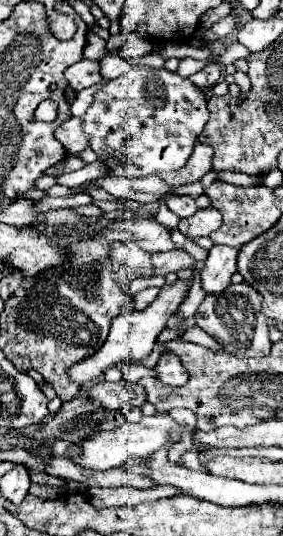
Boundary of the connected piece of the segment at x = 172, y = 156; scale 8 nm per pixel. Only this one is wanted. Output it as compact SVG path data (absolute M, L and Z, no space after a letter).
M132 66L124 76L110 80L96 92L94 102L82 118L84 132L90 134L90 148L98 154L98 160L108 166L112 176L133 179L157 171L172 172L182 168L193 152L198 134L202 134L210 118L210 110L206 108L204 92L188 78L180 78L176 72L168 72L166 68L154 70L146 66Z

